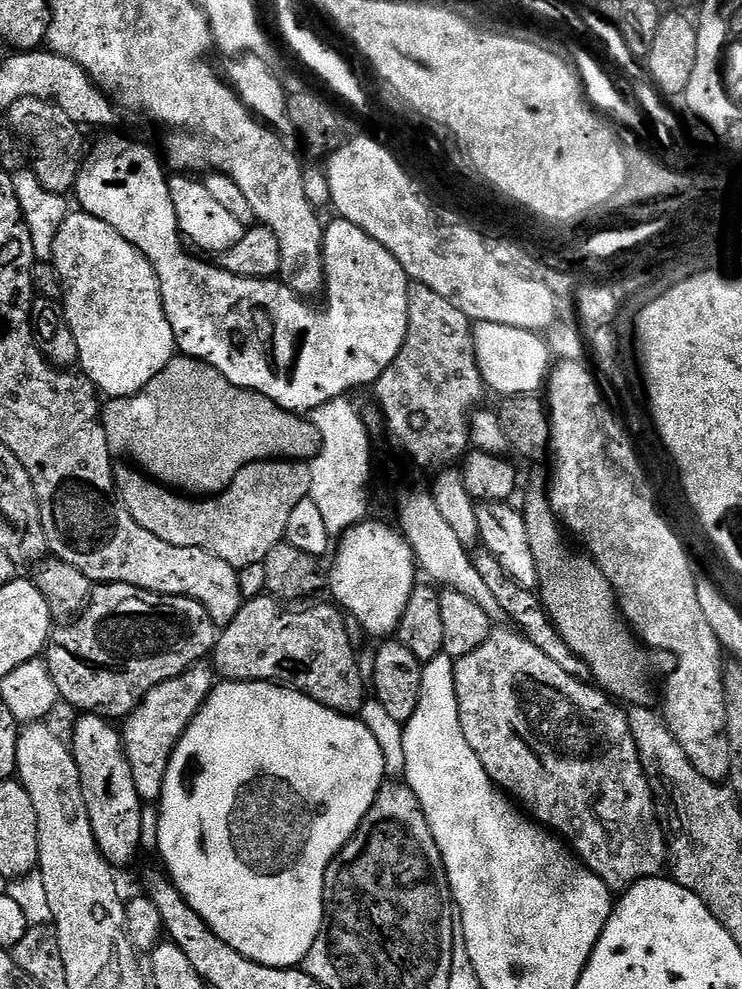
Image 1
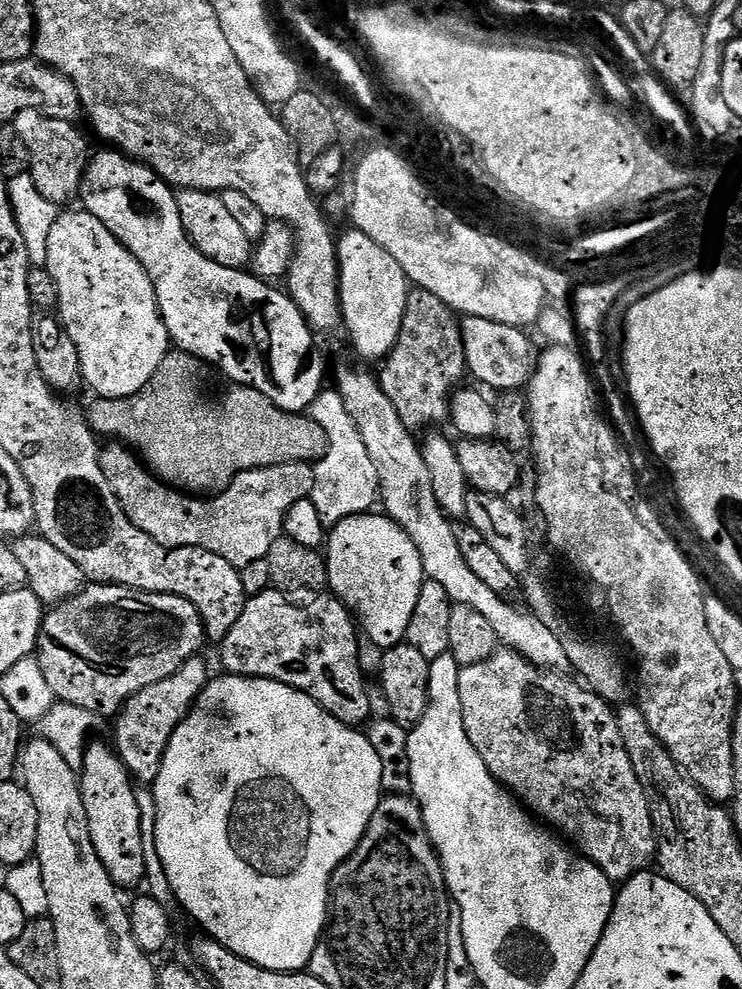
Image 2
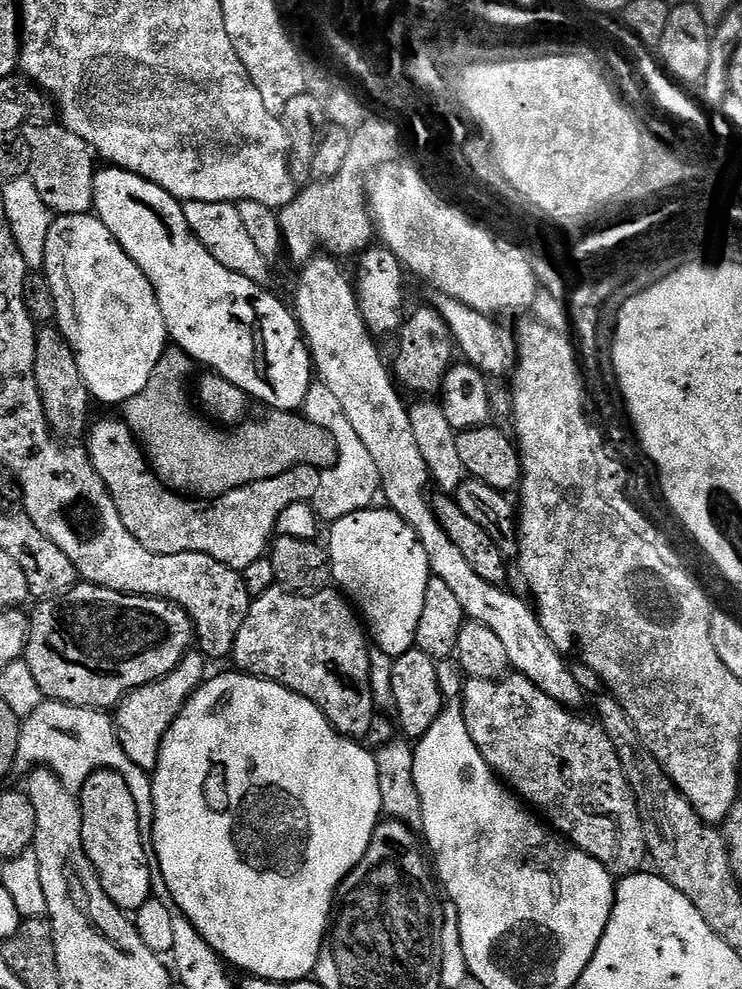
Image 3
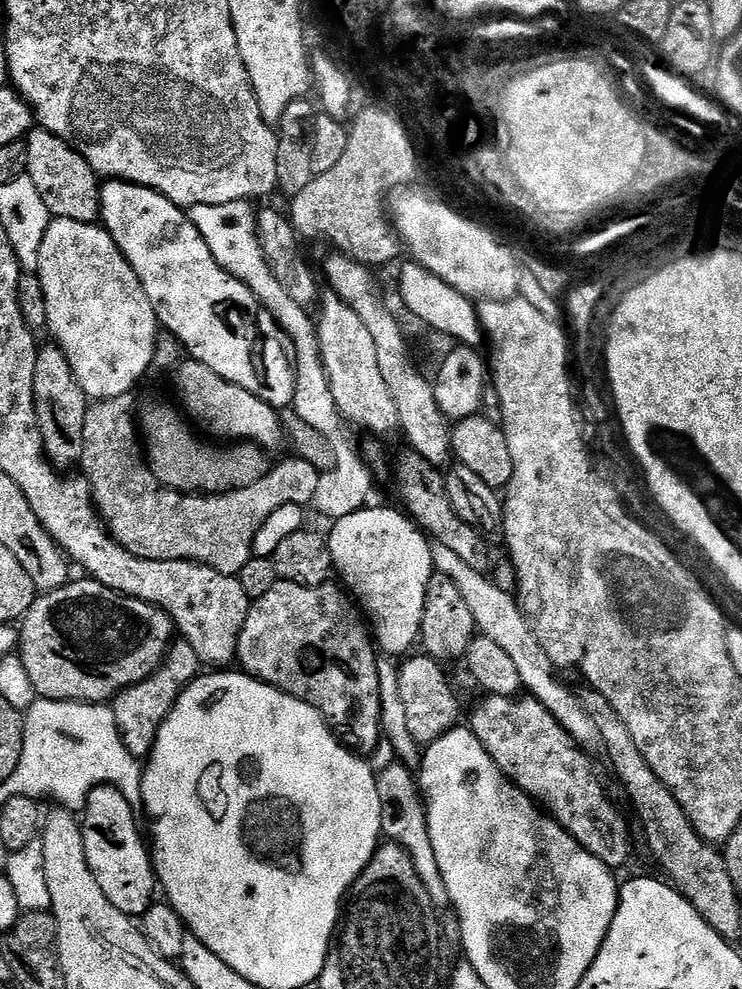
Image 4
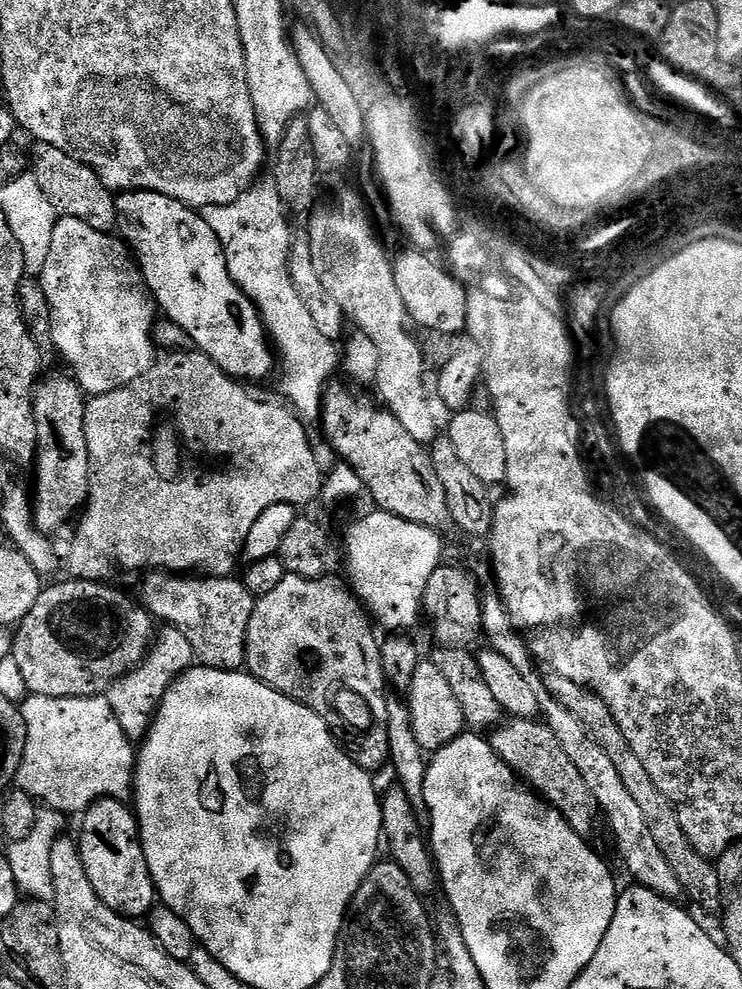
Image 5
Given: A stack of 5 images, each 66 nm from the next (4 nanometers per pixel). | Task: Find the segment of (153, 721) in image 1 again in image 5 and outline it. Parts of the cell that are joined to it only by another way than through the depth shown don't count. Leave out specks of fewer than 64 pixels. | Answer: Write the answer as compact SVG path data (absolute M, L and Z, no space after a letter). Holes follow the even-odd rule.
M167 626L159 629L156 639L152 642L152 649L148 652L148 657L140 663L140 667L118 678L118 682L114 682L106 693L106 699L118 718L118 724L122 726L129 740L143 741L152 728L152 720L160 709L160 703L168 692L168 687L196 663L197 658L190 642L179 630Z

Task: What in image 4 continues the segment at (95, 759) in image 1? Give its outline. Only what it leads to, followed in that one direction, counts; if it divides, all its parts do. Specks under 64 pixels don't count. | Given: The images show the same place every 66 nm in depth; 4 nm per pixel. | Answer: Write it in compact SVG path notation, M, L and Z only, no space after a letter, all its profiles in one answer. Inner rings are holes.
M99 784L98 787L88 795L88 805L84 807L82 813L82 827L84 829L84 845L86 846L86 862L90 862L90 870L94 874L94 879L98 882L98 887L102 894L106 894L106 899L114 905L117 910L122 910L122 914L133 918L143 917L144 911L154 902L152 896L158 892L158 881L156 869L152 863L149 845L140 837L138 818L122 798L122 794L113 784Z

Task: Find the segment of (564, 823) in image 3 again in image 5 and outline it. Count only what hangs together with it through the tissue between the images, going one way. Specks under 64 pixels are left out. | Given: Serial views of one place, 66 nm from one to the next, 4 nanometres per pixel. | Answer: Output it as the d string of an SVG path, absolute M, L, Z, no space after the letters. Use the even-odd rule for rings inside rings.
M508 718L491 733L490 743L502 762L506 762L506 766L510 766L533 792L543 796L553 808L557 808L579 836L591 837L596 814L598 818L597 800L590 786L586 786L582 774L578 774L578 766L570 762L570 754L566 754L562 742L558 742L558 738L554 736L554 730L550 730L539 719Z

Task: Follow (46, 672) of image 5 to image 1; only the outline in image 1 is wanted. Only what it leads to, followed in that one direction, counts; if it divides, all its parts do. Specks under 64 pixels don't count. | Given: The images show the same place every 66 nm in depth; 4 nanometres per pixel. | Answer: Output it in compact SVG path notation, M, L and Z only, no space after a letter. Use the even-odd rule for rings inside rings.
M96 584L92 589L92 596L88 599L88 604L84 607L84 611L71 622L61 624L64 625L61 628L59 625L53 631L52 635L48 637L48 646L46 649L46 661L48 663L50 678L54 680L54 684L57 686L59 699L64 704L66 702L73 704L76 708L80 708L76 710L79 710L81 713L103 716L109 722L123 721L140 705L144 695L150 690L154 690L154 686L158 686L170 678L178 678L178 674L182 674L187 668L193 668L194 665L201 663L205 658L211 657L218 639L218 625L210 618L210 614L206 614L206 606L194 602L194 598L186 598L185 596L160 596L156 592L147 592L129 584Z

